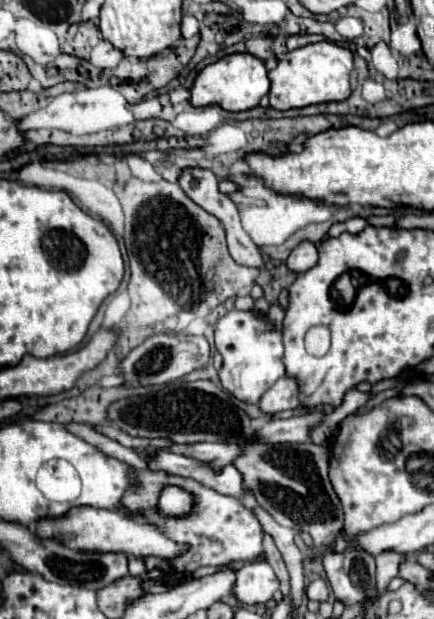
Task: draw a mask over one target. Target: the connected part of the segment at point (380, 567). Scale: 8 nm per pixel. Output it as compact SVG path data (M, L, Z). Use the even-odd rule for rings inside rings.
M378 554L376 558L376 578L378 578L378 590L386 590L388 582L398 574L398 562L402 556L398 554Z

